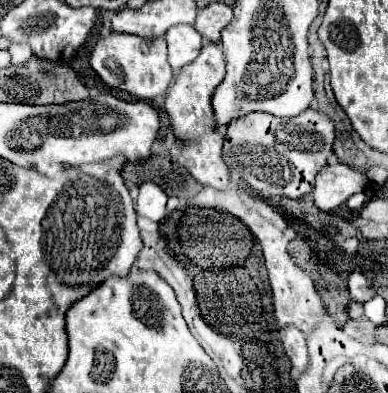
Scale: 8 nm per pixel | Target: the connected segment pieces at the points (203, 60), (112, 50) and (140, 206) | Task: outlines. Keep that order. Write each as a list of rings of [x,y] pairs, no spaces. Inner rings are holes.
[[[206,43],[200,51],[200,55],[182,67],[176,75],[176,81],[170,85],[166,93],[166,113],[170,117],[174,133],[184,141],[180,143],[178,161],[186,171],[200,183],[210,185],[214,189],[226,189],[230,181],[228,167],[222,159],[222,143],[224,137],[214,131],[214,113],[210,107],[210,95],[214,93],[214,87],[222,83],[226,71],[226,57],[222,53],[222,47],[218,43]]]
[[[112,31],[92,49],[90,65],[108,87],[128,91],[138,99],[154,99],[158,95],[164,95],[168,85],[172,83],[172,67],[166,57],[166,41],[162,37],[144,39],[138,35]]]
[[[142,183],[136,199],[136,213],[152,221],[162,221],[166,217],[166,201],[168,195],[156,183]]]

